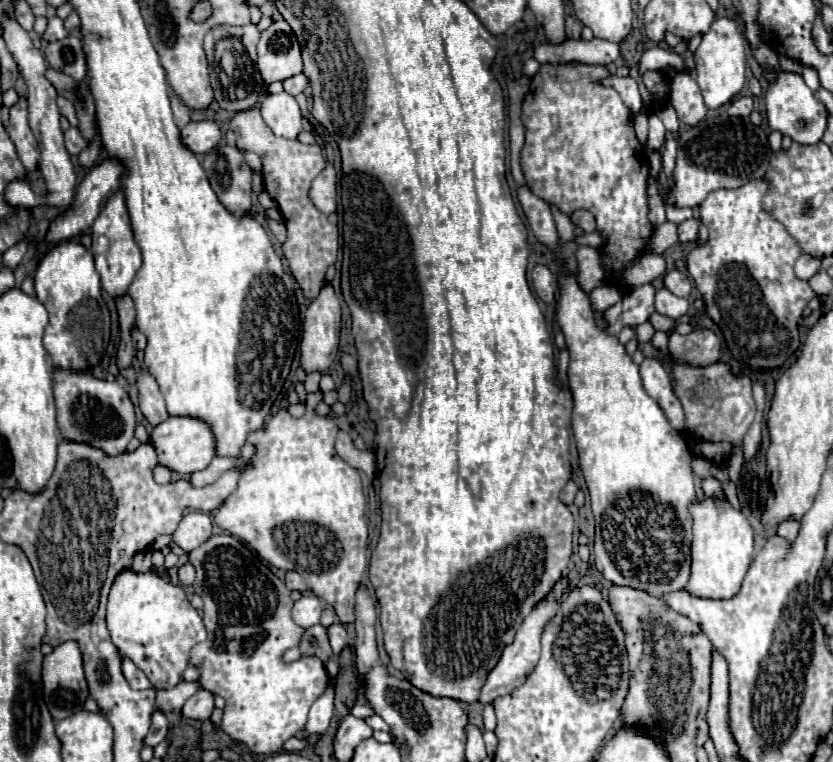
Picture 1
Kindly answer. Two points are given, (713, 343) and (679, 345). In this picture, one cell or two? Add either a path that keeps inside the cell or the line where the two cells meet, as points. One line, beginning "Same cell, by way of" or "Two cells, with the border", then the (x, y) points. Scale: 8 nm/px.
Same cell, by way of (695, 353)

